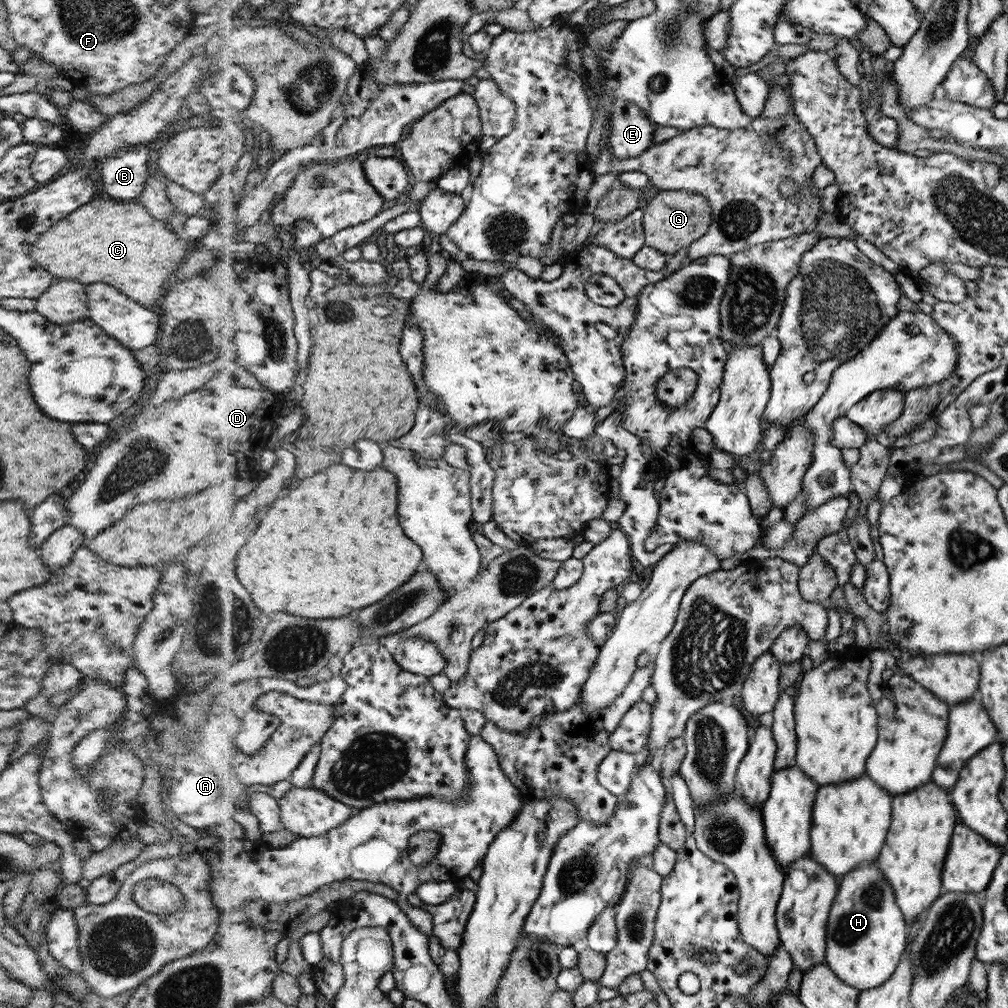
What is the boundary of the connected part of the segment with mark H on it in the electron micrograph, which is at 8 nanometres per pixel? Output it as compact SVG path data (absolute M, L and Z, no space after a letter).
M877 860L864 863L841 879L841 888L834 900L833 911L829 913L828 928L825 962L845 984L866 991L881 987L893 977L905 954L905 948L908 947L909 931L905 916L897 904L893 885L884 876Z

